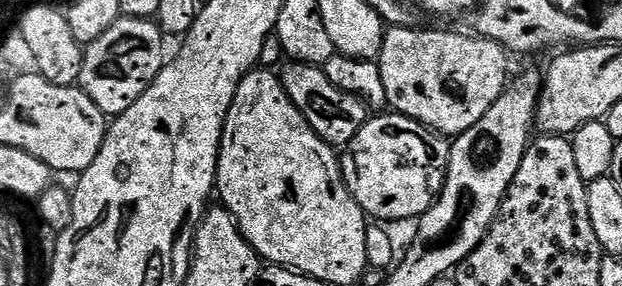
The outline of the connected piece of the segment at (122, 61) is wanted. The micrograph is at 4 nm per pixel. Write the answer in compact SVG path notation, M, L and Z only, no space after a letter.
M119 19L84 49L82 73L77 84L85 91L87 98L91 98L91 102L105 112L106 117L119 117L139 102L141 95L165 67L165 43L166 37L152 19Z

